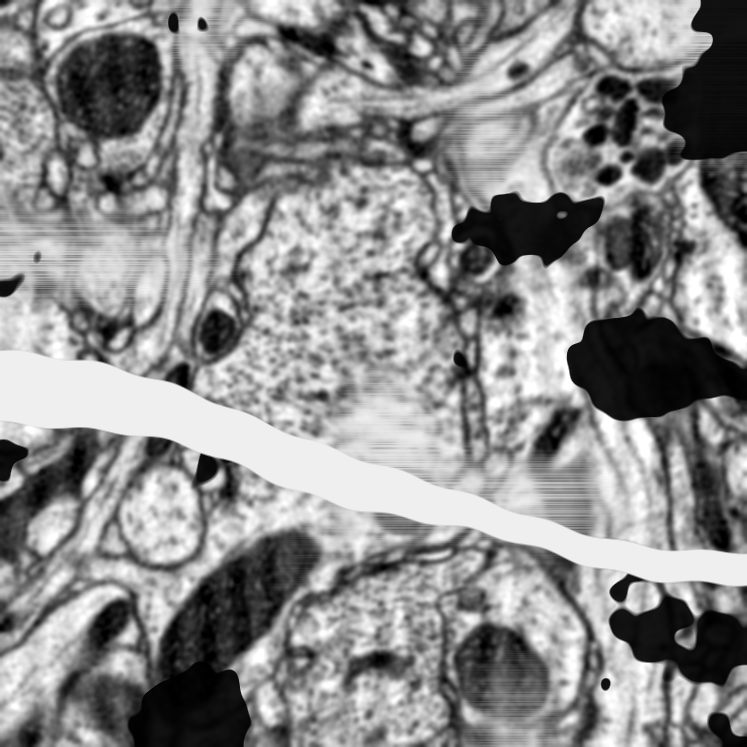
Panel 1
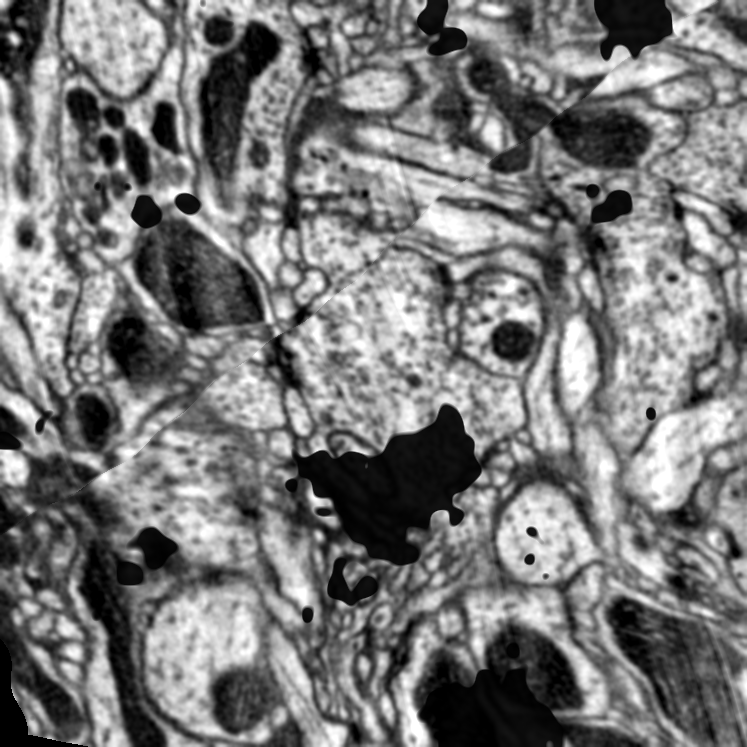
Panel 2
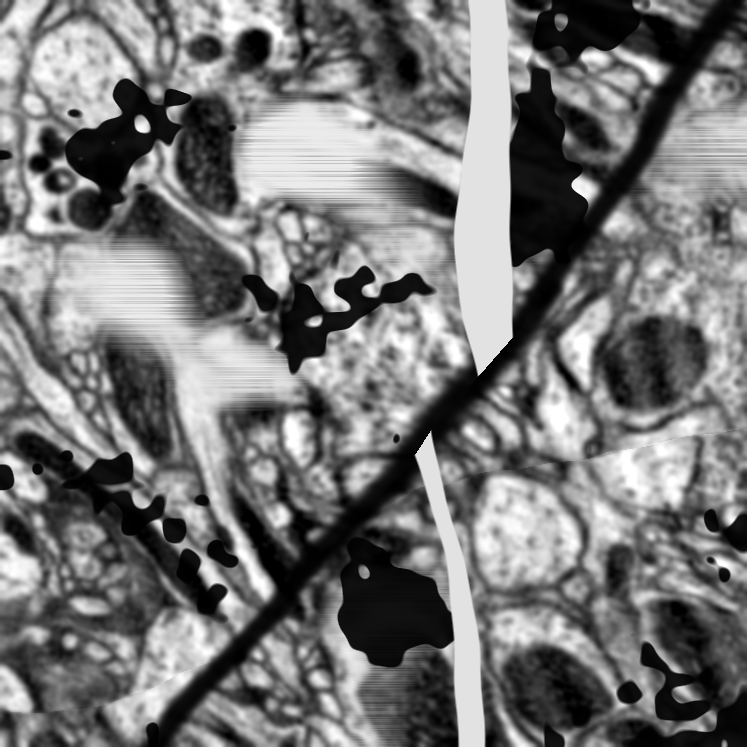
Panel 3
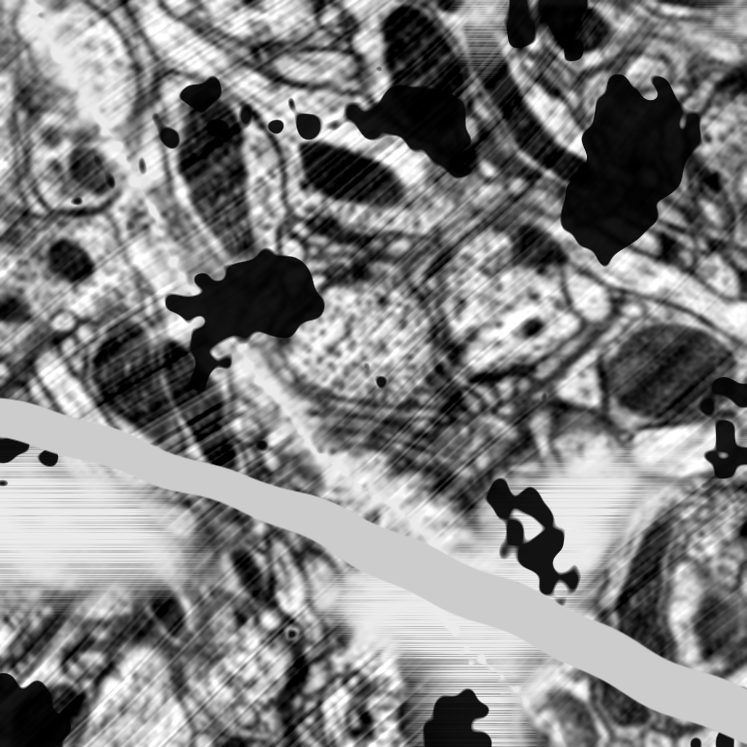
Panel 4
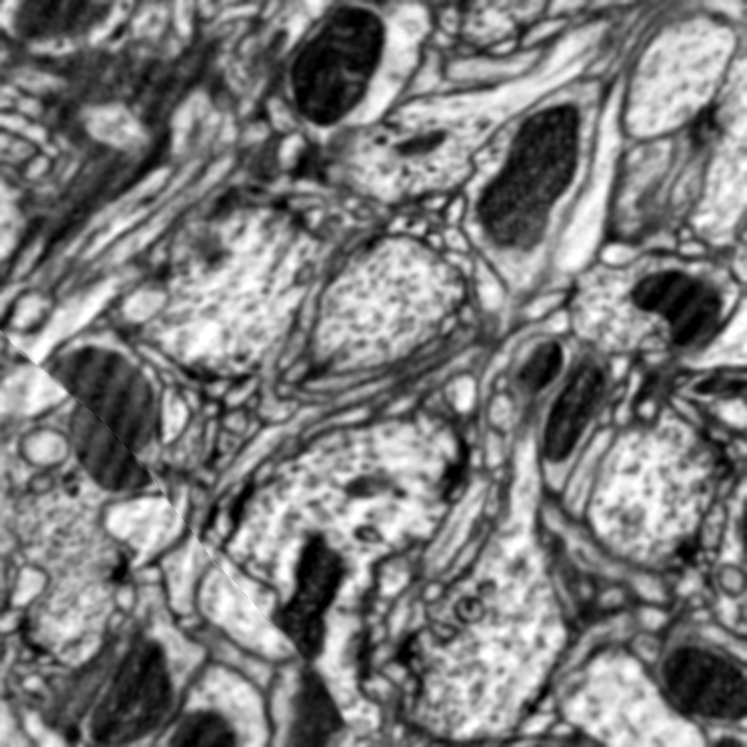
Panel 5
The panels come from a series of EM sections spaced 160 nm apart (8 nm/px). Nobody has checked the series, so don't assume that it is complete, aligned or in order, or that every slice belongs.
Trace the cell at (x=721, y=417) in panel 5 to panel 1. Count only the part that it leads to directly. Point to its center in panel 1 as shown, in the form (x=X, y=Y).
(x=742, y=469)

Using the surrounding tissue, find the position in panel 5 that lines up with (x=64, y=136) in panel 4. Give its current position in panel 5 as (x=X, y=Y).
(x=673, y=163)

